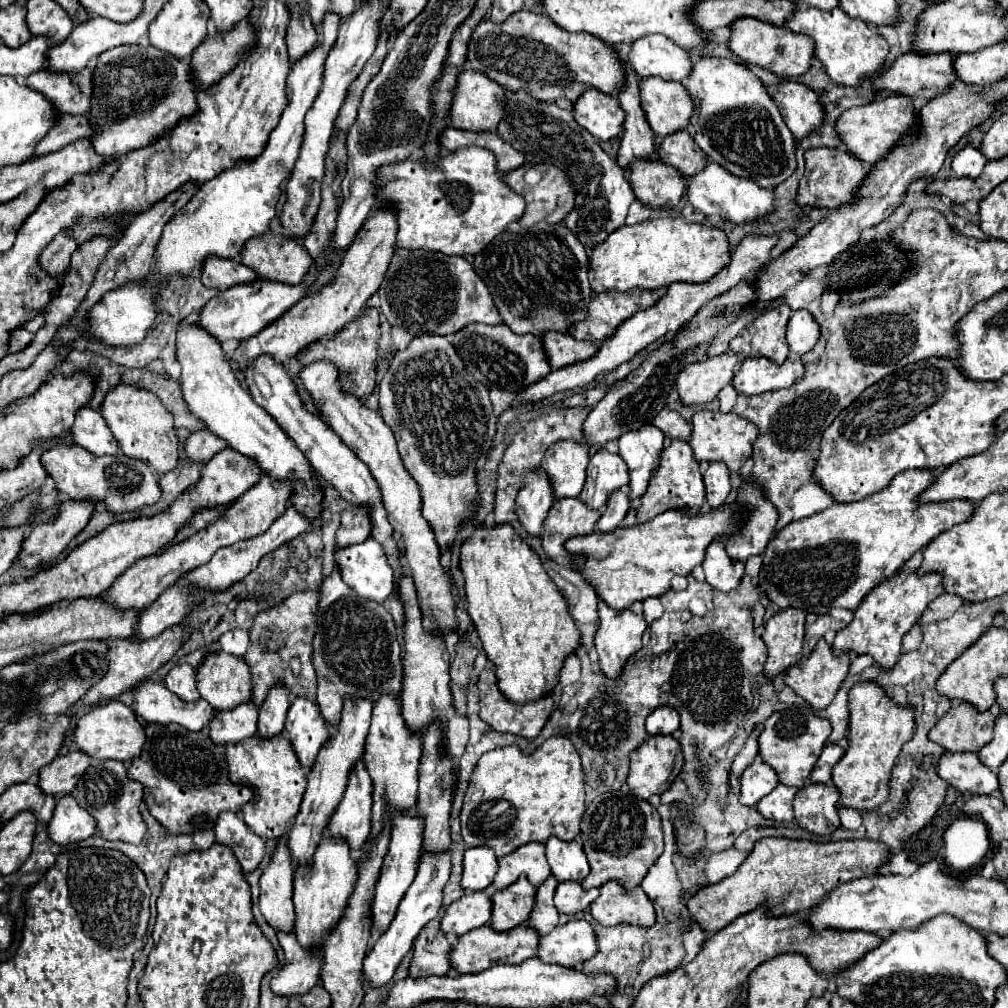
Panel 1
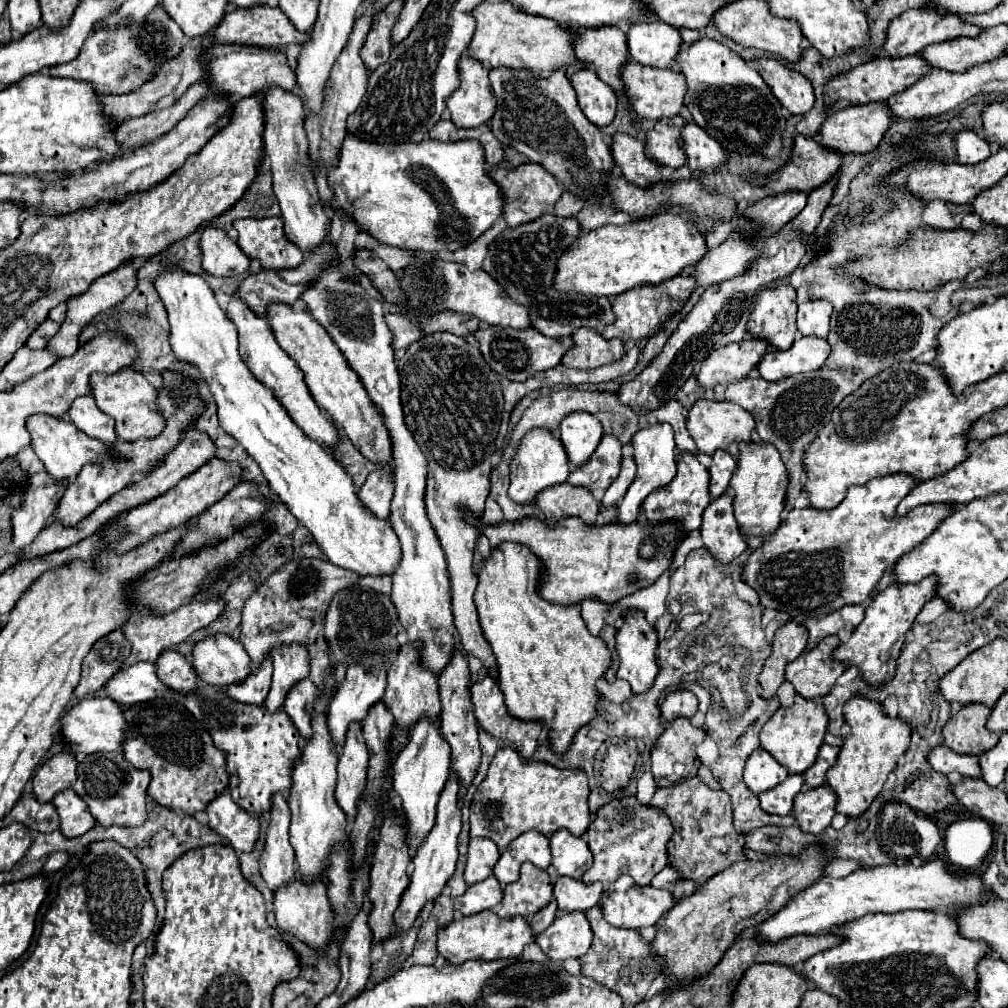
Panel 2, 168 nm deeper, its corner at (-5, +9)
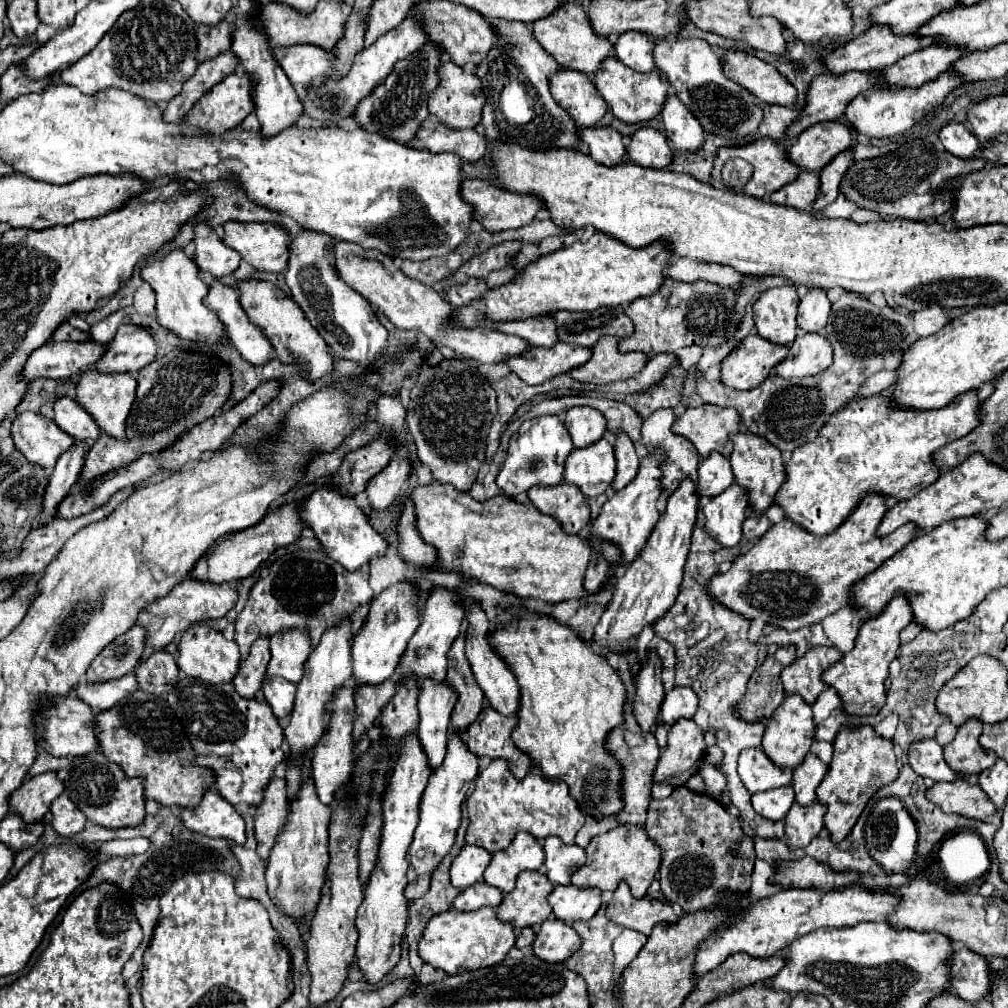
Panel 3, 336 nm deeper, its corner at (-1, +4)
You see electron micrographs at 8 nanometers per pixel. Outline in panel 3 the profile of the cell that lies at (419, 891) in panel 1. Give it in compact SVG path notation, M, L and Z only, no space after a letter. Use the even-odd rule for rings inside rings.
M451 731L447 743L447 755L439 765L439 771L433 771L429 777L429 785L421 797L421 811L419 811L419 825L411 843L411 863L417 873L431 873L441 863L441 859L449 853L455 843L455 833L461 823L461 803L465 801L467 789L475 785L475 779L481 771L479 757L469 753L467 745L463 743L461 735Z

